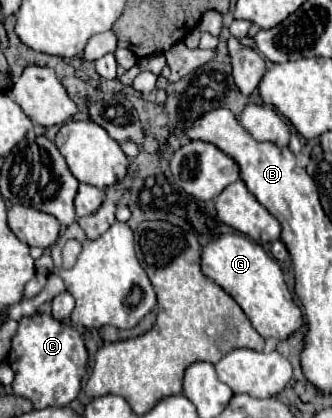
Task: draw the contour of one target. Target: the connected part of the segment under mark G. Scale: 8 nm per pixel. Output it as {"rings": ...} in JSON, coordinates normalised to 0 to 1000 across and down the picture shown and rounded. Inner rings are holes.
{"rings":[[[672,560],[636,574],[605,603],[605,646],[630,670],[666,684],[726,732],[726,742],[756,766],[762,785],[792,809],[816,804],[852,813],[907,780],[907,742],[895,737],[877,713],[877,699],[858,684],[840,632],[744,565]]]}

